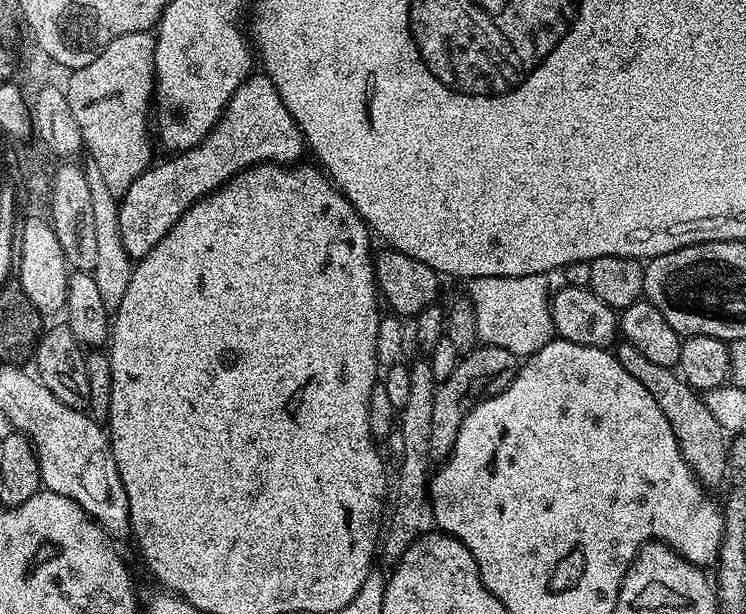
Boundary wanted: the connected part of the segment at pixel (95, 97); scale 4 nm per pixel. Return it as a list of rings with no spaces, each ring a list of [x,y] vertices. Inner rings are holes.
[[[151,31],[147,32],[131,32],[130,34],[122,34],[118,38],[114,38],[114,42],[110,42],[110,46],[106,46],[94,58],[94,62],[90,62],[86,66],[75,69],[71,73],[72,76],[66,85],[66,93],[70,104],[71,113],[74,114],[74,119],[81,131],[83,140],[83,151],[88,152],[88,156],[92,159],[92,164],[96,167],[96,172],[100,175],[100,180],[104,183],[104,188],[113,198],[123,196],[124,192],[130,186],[130,182],[134,182],[134,178],[141,176],[148,167],[153,163],[152,144],[154,148],[154,140],[150,135],[150,105],[154,100],[154,89],[156,86],[156,71],[154,70],[154,46],[156,45],[155,35]]]

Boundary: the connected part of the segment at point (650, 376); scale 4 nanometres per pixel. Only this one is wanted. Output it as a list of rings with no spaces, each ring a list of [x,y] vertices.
[[[620,342],[615,345],[614,355],[618,362],[622,362],[622,367],[646,390],[650,390],[654,402],[658,402],[662,414],[670,422],[674,430],[674,438],[678,438],[680,453],[685,462],[690,466],[692,473],[697,480],[704,485],[705,489],[713,490],[724,480],[724,475],[729,475],[730,465],[728,462],[729,437],[722,426],[718,426],[716,413],[710,410],[710,406],[704,400],[703,395],[691,388],[679,371],[657,366],[655,362],[650,362],[646,354],[638,354],[638,346],[627,342]]]

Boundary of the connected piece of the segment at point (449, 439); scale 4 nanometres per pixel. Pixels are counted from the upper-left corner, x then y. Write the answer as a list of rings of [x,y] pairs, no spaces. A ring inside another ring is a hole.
[[[481,343],[472,352],[461,356],[456,363],[454,374],[446,378],[446,382],[438,385],[434,394],[434,411],[430,421],[429,457],[446,458],[452,453],[454,442],[458,438],[458,430],[466,418],[466,414],[475,404],[488,396],[496,396],[510,382],[514,382],[518,358],[510,350],[502,350],[493,344]]]

